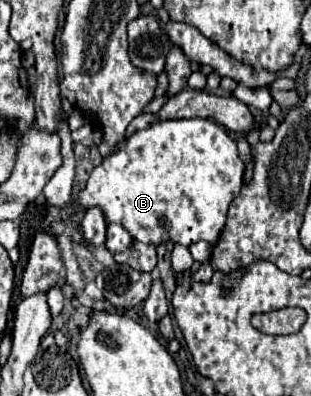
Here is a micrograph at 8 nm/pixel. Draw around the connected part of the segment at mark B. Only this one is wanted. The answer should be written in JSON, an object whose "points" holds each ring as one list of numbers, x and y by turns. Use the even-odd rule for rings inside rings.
{"points":[[208,118,164,120,134,132,120,152,106,156,104,162,90,174,88,186,80,192,76,204,62,208,62,220,66,220,70,212,76,212,78,208,100,206,108,222,124,226,126,232,138,242,148,242,154,246,176,242,190,246,204,240,214,244,226,224,226,212,232,198,240,194,242,178,244,164,238,158,236,140,228,136,224,126]]}

